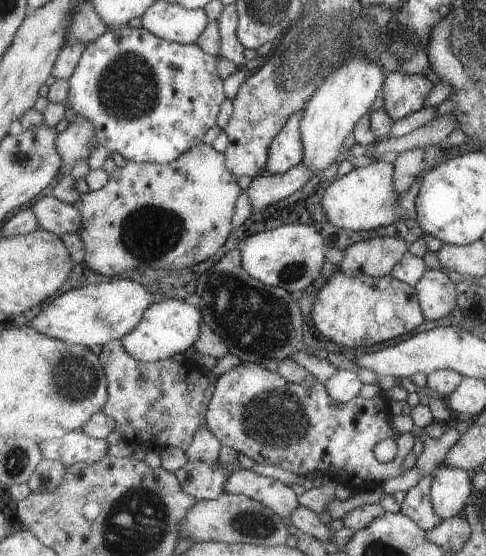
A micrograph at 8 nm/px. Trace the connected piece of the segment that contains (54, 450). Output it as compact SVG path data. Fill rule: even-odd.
M81 429L60 438L40 442L39 445L45 458L72 466L81 462L97 463L105 458L110 441L107 438L91 437Z

